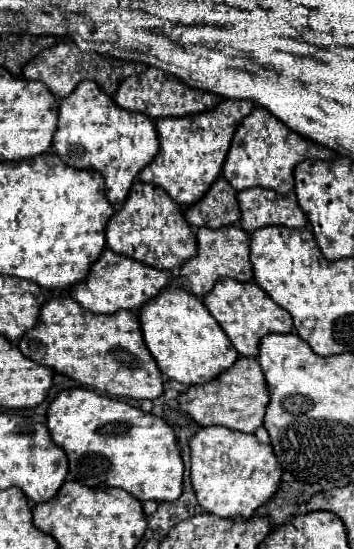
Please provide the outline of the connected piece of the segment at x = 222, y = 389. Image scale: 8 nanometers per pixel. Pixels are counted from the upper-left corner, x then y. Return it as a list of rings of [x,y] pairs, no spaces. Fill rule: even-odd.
[[[249,357],[237,359],[233,363],[233,367],[229,367],[227,371],[223,371],[209,383],[191,385],[185,393],[179,395],[177,401],[179,401],[179,407],[195,423],[199,423],[203,427],[205,425],[223,425],[223,427],[243,431],[243,433],[253,433],[263,423],[263,413],[269,403],[263,371],[261,371],[257,359],[249,359]]]

